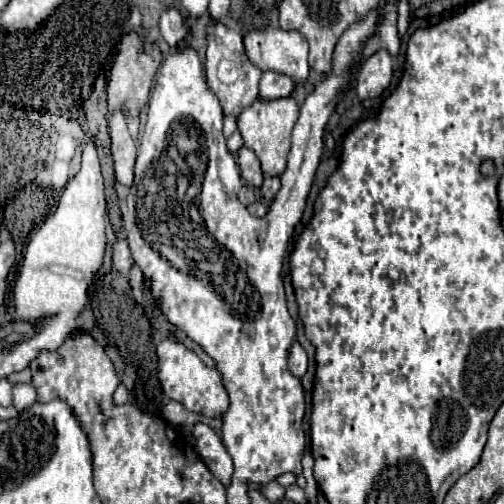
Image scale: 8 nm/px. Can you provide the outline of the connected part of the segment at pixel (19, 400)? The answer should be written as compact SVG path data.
M31 382L27 384L13 384L13 406L21 412L29 408L37 400L37 390Z

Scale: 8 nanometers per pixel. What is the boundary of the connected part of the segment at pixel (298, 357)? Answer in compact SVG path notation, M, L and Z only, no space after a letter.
M295 342L291 346L291 352L289 352L289 372L293 372L293 376L297 376L297 378L301 378L307 372L307 354L299 346L299 342Z

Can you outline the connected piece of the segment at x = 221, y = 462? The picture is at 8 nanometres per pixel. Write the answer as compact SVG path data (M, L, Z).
M197 424L193 428L193 436L197 440L197 450L203 462L209 466L209 470L223 482L229 484L231 474L233 474L233 462L231 456L227 454L221 438L217 432L213 432L205 424Z

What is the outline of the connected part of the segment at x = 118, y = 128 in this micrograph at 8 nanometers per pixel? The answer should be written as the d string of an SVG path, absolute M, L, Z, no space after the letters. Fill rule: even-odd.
M113 112L109 116L109 130L111 130L111 152L113 152L113 162L115 162L115 178L121 184L131 186L137 146L127 130L127 124L121 112Z

